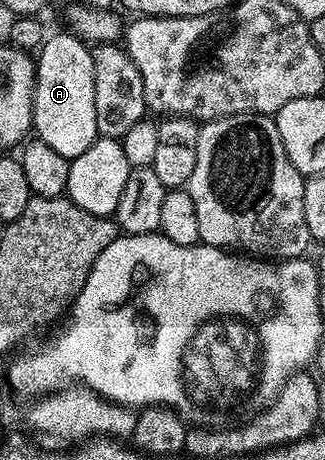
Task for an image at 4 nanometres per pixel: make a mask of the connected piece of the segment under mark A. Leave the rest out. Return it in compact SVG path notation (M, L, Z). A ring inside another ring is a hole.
M68 31L60 32L54 37L53 34L46 36L45 44L35 57L37 78L33 88L32 132L43 143L47 143L47 147L59 151L59 155L72 159L83 155L83 151L87 151L87 147L91 147L91 143L98 138L95 117L95 67L90 46Z

